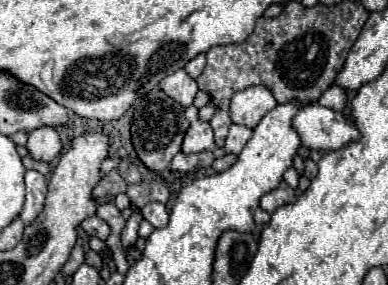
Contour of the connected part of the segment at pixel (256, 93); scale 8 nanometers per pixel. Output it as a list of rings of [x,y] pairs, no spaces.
[[[251,86],[241,92],[237,92],[231,98],[229,114],[235,124],[245,124],[249,128],[255,128],[259,120],[277,106],[277,100],[273,92],[265,86]]]

